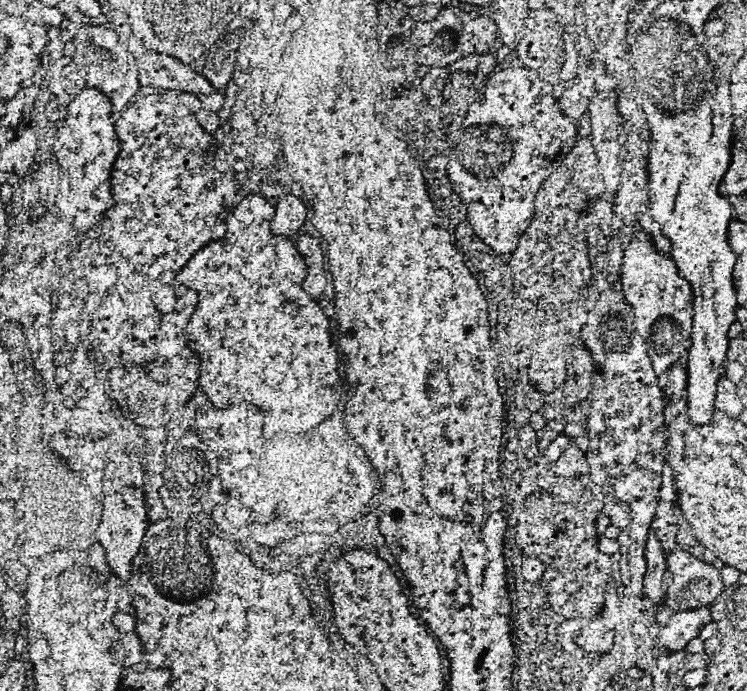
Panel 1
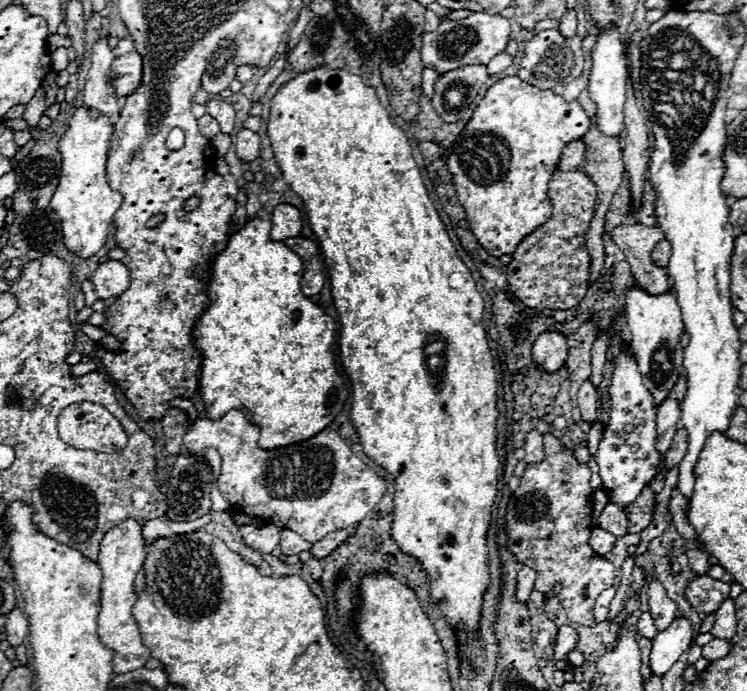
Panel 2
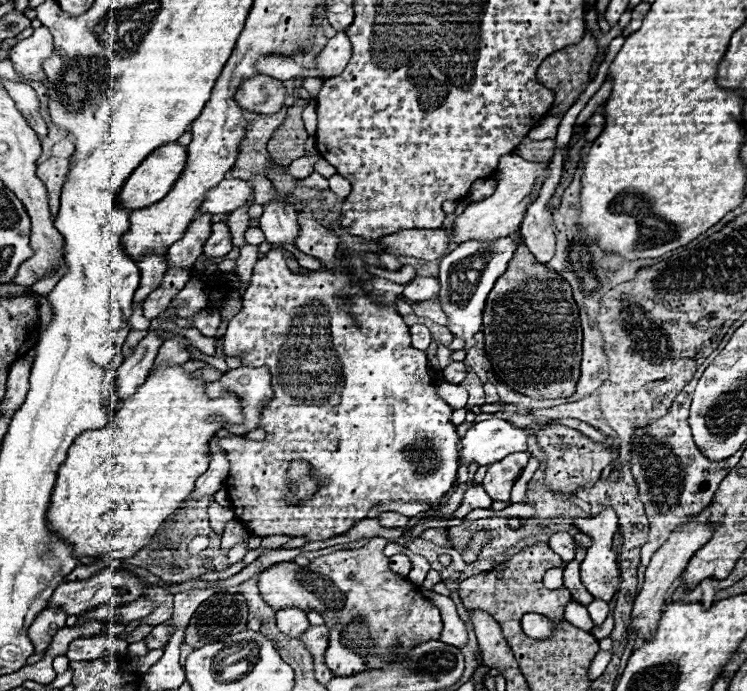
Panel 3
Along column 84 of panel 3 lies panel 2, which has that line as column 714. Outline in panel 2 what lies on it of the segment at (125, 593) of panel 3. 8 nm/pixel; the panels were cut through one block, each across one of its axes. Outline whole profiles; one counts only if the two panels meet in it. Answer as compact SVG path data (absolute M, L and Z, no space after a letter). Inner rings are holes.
M702 574L702 576L696 576L692 584L688 584L688 592L684 596L688 596L688 602L698 612L710 614L710 612L716 612L718 606L730 596L730 584L722 580L714 580L708 574Z

